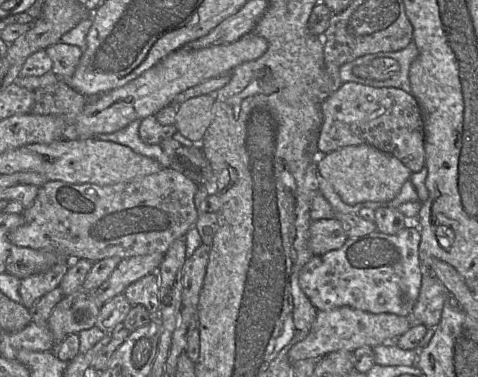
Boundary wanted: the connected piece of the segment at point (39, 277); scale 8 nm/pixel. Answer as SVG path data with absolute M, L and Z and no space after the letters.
M58 263L44 272L21 279L19 293L22 298L22 304L29 309L43 295L57 288L68 267L68 263Z

